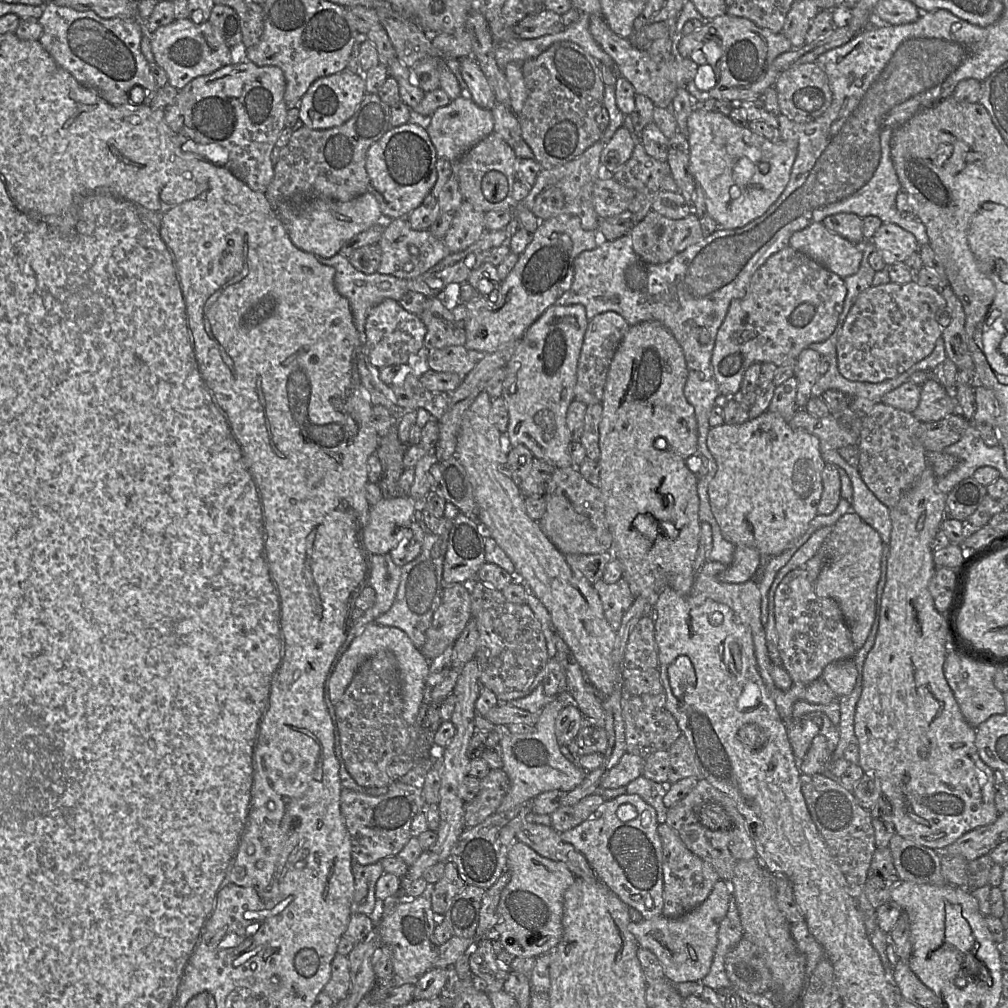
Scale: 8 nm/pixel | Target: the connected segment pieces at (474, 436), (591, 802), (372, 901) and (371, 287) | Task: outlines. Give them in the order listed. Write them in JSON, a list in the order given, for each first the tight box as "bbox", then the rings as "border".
[{"bbox":[453,390,624,697],"border":[[[483,390],[464,413],[453,455],[466,469],[473,486],[474,498],[478,507],[478,520],[485,531],[483,534],[492,537],[511,559],[515,567],[514,576],[541,601],[551,616],[555,631],[572,651],[588,681],[600,697],[607,697],[617,687],[623,686],[624,668],[622,663],[614,661],[614,644],[617,632],[607,622],[601,600],[593,584],[567,564],[564,555],[541,531],[538,521],[534,521],[528,516],[525,508],[525,497],[513,481],[509,471],[508,455],[501,450],[501,432],[489,420],[491,403],[491,397]]]},{"bbox":[550,793,605,833],"border":[[[593,793],[570,806],[559,806],[550,814],[551,827],[559,833],[573,829],[585,820],[605,802],[598,793]]]},{"bbox":[351,860,384,927],"border":[[[352,860],[355,892],[351,903],[352,913],[368,915],[375,921],[375,927],[381,919],[379,908],[383,901],[378,901],[375,895],[375,886],[379,877],[384,873],[382,864],[376,862],[361,865]]]},{"bbox":[316,253,408,347],"border":[[[339,253],[330,258],[316,258],[320,263],[332,266],[335,269],[335,288],[340,295],[349,301],[353,322],[361,336],[361,346],[363,345],[364,347],[365,322],[369,311],[388,298],[400,301],[406,292],[408,292],[407,280],[397,278],[393,275],[380,274],[378,272],[370,275],[364,274],[355,269],[349,262],[349,259]]]}]

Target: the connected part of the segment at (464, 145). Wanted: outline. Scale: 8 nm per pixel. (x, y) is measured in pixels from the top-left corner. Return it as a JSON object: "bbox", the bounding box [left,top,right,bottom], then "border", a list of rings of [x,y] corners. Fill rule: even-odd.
{"bbox":[421,95,494,163],"border":[[[462,95],[450,101],[448,105],[438,108],[431,117],[421,121],[425,122],[425,129],[436,149],[437,158],[443,158],[452,163],[494,132],[491,111],[478,106],[472,98],[465,98]]]}

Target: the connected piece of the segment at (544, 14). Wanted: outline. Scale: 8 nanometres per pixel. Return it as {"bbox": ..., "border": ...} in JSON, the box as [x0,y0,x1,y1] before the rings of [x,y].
{"bbox":[512,9,564,39],"border":[[[544,9],[538,14],[525,17],[512,30],[522,39],[532,39],[561,32],[564,28],[561,15]]]}

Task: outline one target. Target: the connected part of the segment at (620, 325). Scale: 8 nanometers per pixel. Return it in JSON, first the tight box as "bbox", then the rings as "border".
{"bbox":[574,311,630,406],"border":[[[613,311],[598,314],[588,321],[588,327],[578,360],[574,400],[583,402],[586,406],[601,403],[610,364],[629,327],[630,325],[627,321]]]}

